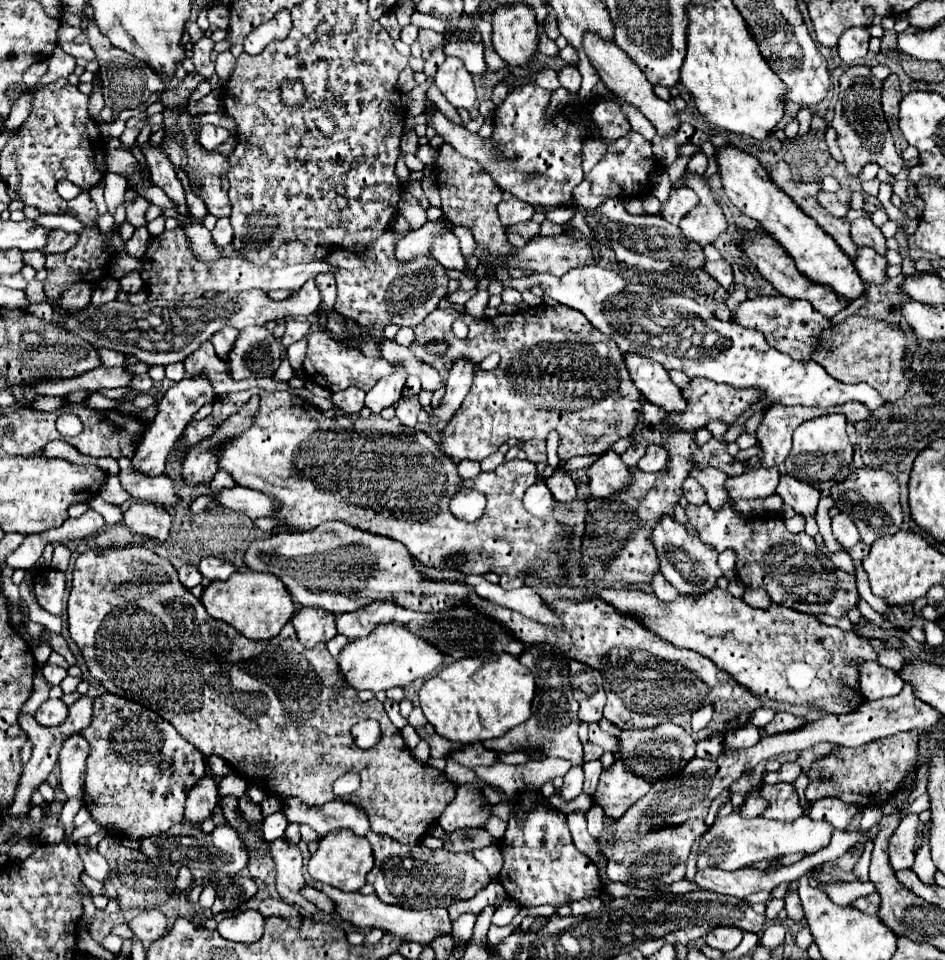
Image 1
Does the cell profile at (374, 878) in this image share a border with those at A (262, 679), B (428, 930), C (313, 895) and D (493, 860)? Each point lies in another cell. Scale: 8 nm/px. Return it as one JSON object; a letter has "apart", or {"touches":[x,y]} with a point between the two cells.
{"A":{"touches":[399,842]},"B":{"touches":[407,908]},"C":"apart","D":{"touches":[483,865]}}

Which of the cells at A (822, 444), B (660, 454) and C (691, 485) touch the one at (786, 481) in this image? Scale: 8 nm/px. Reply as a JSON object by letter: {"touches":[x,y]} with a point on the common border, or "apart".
{"A":{"touches":[800,479]},"B":"apart","C":"apart"}

